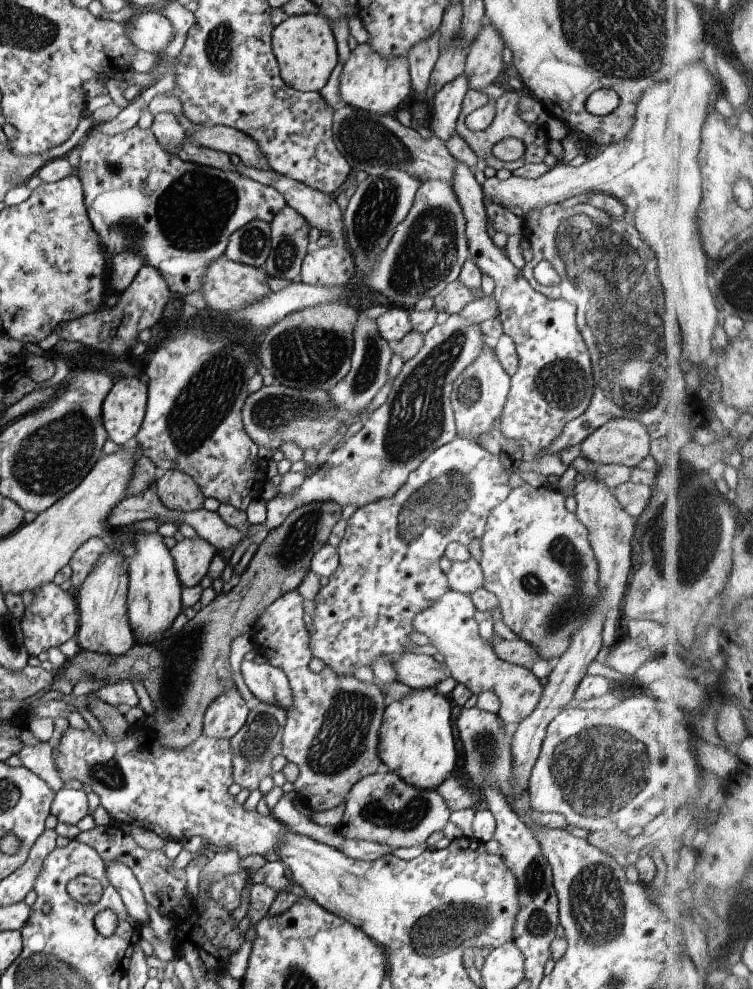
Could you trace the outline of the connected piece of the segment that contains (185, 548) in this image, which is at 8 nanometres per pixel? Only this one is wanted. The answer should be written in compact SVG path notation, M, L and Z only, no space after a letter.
M197 536L178 542L174 548L170 548L170 552L183 588L198 585L208 573L213 558L218 554L206 540Z

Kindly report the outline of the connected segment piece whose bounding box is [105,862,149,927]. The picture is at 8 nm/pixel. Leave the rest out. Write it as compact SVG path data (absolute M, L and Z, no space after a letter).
M105 862L105 866L108 880L118 890L128 916L142 927L149 918L148 904L132 870L122 862Z

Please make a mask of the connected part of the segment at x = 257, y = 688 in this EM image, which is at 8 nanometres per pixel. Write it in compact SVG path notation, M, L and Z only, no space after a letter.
M242 660L240 671L250 692L261 702L278 704L284 709L292 708L292 690L288 684L286 674L272 666L272 664L254 664L252 661Z

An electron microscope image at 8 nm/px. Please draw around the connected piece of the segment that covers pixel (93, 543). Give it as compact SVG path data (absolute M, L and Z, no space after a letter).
M90 538L88 542L84 542L76 554L72 556L69 568L72 570L72 589L75 593L77 588L82 586L82 582L88 578L88 574L92 574L92 568L96 566L98 558L102 558L102 554L108 550L108 546L104 540L100 538Z

